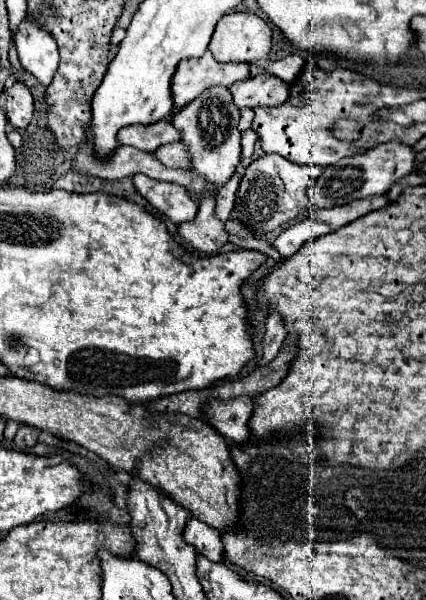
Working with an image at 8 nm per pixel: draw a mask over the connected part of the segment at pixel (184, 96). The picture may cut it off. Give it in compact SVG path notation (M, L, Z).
M206 52L202 58L190 58L180 62L174 80L172 80L172 92L174 92L174 112L180 110L180 106L186 106L192 102L192 98L200 96L204 88L222 84L232 86L238 80L250 78L250 64L244 62L216 62L210 52Z

